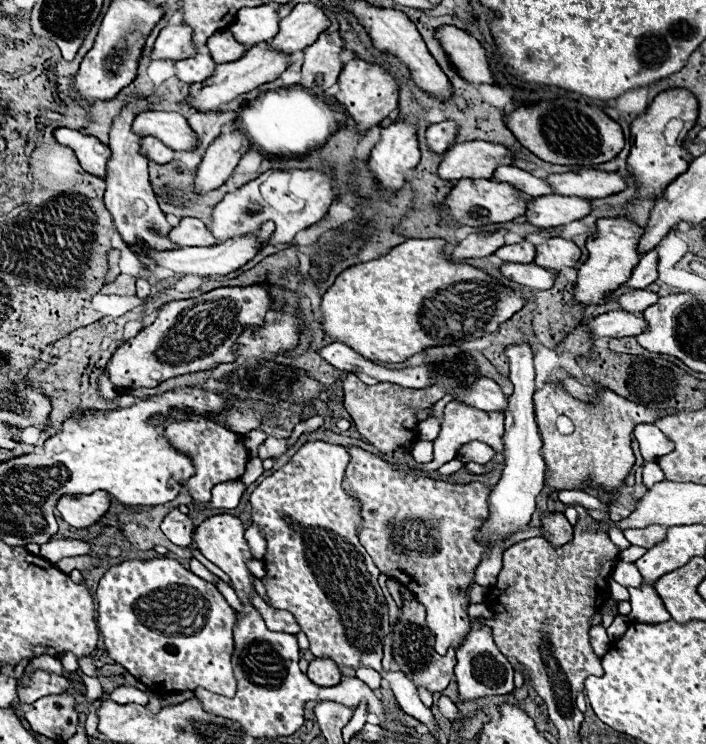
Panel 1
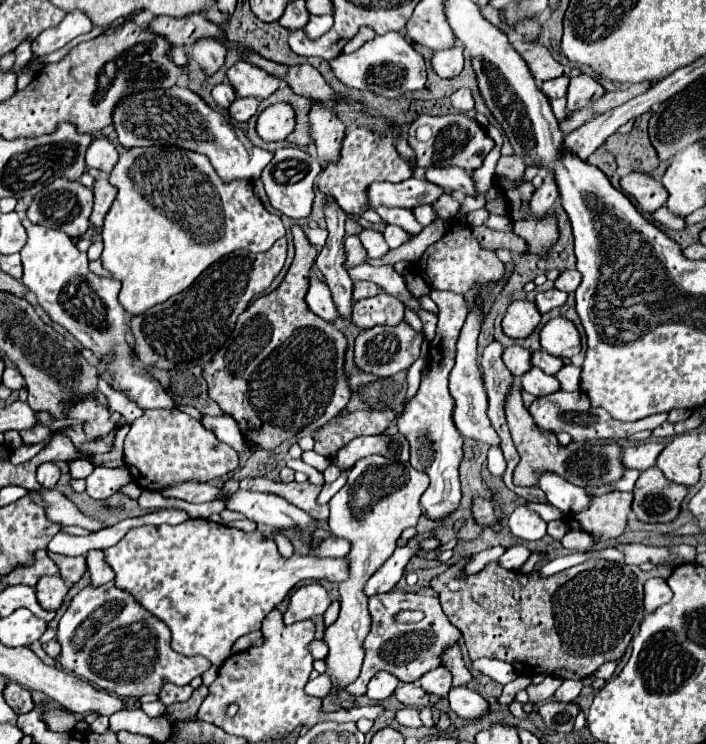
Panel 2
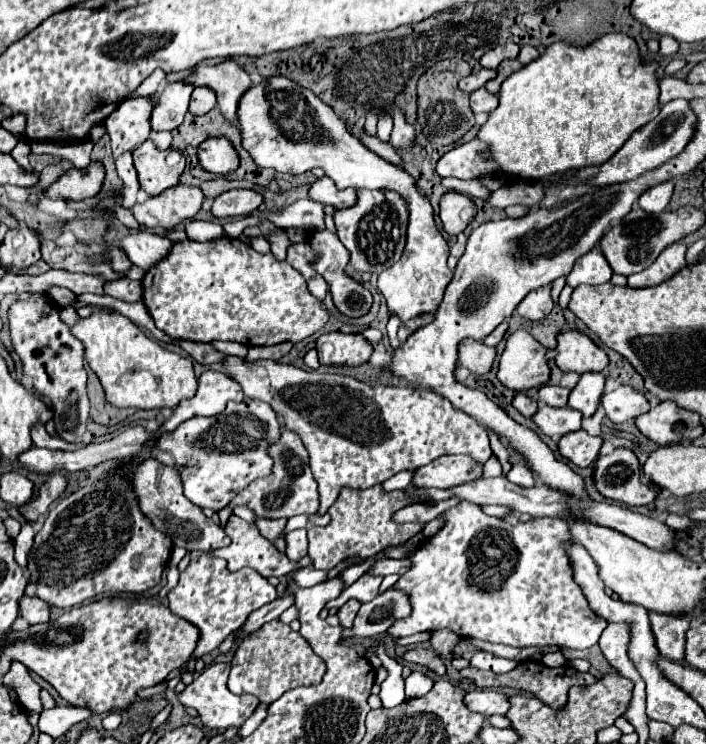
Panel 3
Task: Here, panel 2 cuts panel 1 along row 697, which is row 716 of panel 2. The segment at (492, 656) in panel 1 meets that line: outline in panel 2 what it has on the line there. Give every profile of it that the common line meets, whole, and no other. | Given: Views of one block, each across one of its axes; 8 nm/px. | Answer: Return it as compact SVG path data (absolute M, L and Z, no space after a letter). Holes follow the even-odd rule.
M466 686L452 688L448 694L448 702L450 702L450 710L454 710L460 718L466 720L478 720L490 714L490 704L478 692Z

